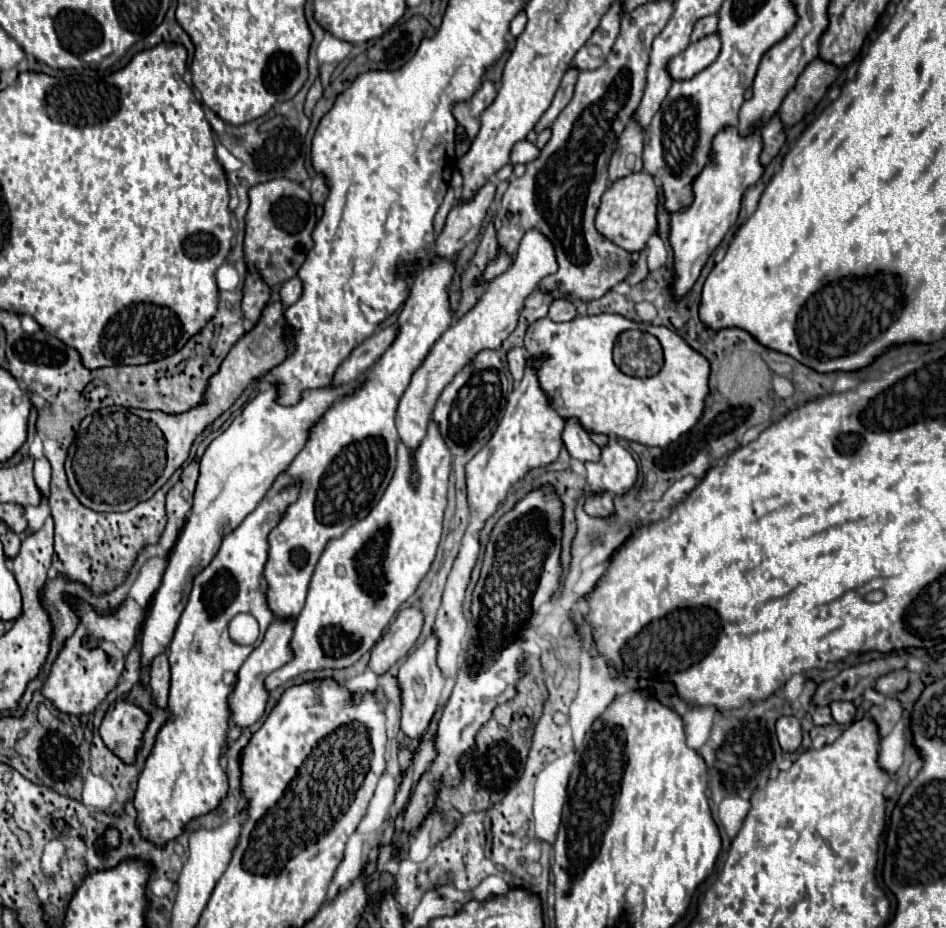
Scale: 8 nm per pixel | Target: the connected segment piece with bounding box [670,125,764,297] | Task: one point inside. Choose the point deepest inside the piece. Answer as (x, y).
(734, 165)

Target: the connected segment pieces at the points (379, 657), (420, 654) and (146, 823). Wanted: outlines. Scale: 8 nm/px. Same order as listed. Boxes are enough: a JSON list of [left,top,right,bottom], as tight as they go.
[[368,607,422,675],[398,629,444,737],[134,479,300,845]]

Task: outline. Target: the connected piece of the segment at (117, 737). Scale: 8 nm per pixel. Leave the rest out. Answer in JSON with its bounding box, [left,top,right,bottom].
[100,699,152,765]

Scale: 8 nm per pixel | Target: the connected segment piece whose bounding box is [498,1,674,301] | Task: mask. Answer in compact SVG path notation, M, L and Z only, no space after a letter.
M650 1L650 3L638 7L632 13L622 17L620 37L616 39L604 65L598 69L592 69L592 71L580 71L572 101L556 117L556 121L552 125L552 139L544 145L540 157L526 165L526 173L522 177L516 177L514 181L510 181L510 185L502 197L502 203L500 203L502 205L502 209L500 209L502 229L498 231L500 247L506 247L508 253L514 257L520 239L532 227L538 227L554 243L560 269L556 275L544 277L540 287L546 287L554 293L574 295L584 301L590 301L590 299L602 297L616 283L624 281L634 269L632 255L626 249L620 249L618 245L608 241L602 233L598 233L598 229L594 227L594 219L596 219L596 209L600 207L602 195L608 189L608 181L606 181L608 161L610 161L612 153L616 151L616 141L618 141L620 133L624 131L624 125L628 125L634 111L638 109L640 97L644 95L652 41L656 35L660 35L660 31L664 29L668 19L672 17L672 9L674 9L674 5L670 1Z

